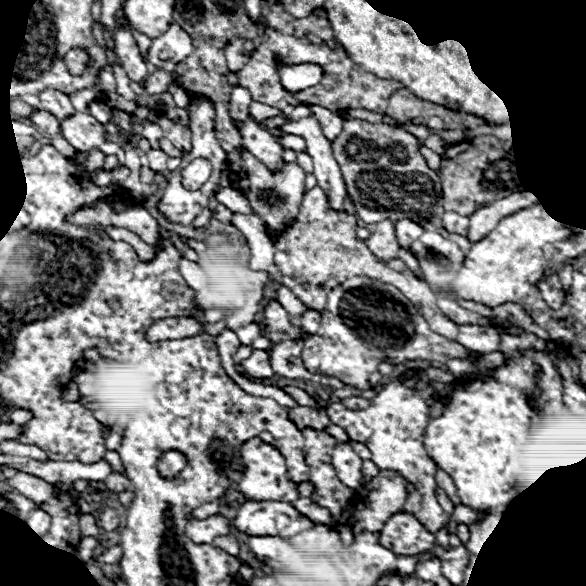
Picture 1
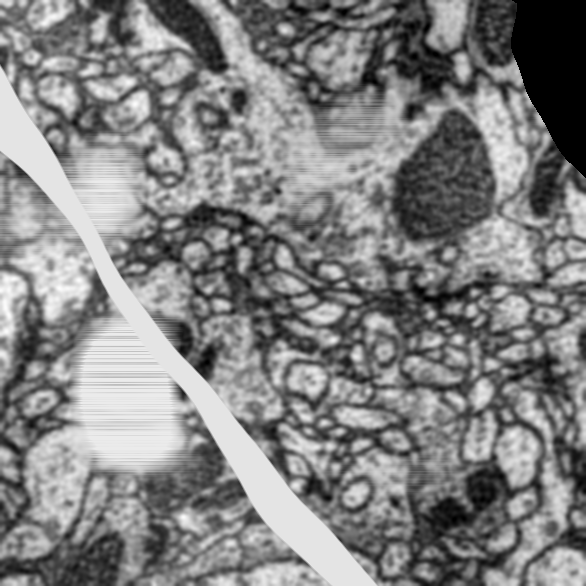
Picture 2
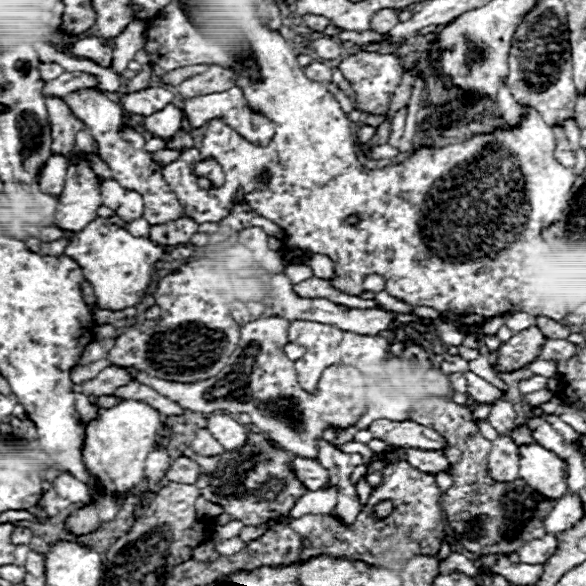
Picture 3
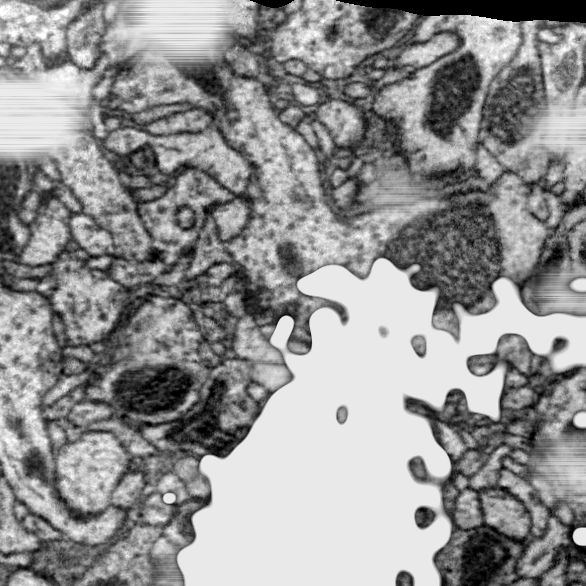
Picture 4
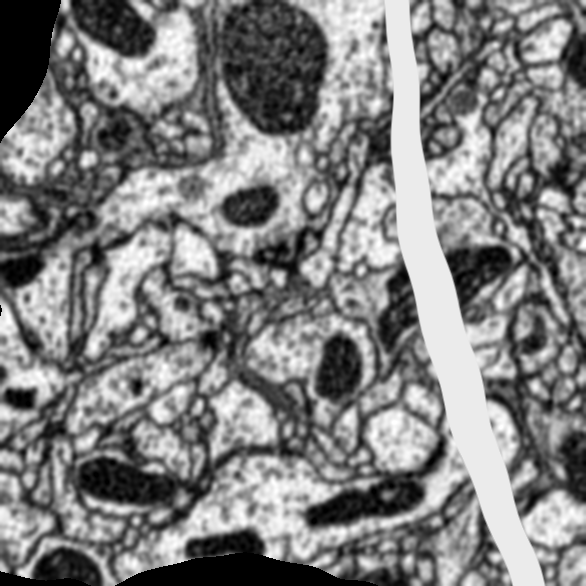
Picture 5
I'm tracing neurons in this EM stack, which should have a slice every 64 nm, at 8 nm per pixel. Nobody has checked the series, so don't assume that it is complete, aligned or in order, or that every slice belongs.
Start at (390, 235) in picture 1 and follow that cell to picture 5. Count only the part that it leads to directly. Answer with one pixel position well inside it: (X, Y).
(493, 328)

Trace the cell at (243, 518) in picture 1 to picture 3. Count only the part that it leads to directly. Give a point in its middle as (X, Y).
(164, 125)

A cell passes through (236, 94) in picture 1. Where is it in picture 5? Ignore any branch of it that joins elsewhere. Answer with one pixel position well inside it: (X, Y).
(547, 156)

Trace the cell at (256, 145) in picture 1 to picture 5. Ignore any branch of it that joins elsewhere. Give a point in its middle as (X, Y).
(511, 137)

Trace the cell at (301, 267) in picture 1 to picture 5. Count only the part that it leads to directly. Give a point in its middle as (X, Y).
(473, 262)

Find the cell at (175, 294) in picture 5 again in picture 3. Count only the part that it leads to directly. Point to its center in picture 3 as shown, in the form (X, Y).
(459, 229)

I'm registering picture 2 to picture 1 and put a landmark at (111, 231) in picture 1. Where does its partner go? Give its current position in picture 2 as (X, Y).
(423, 253)

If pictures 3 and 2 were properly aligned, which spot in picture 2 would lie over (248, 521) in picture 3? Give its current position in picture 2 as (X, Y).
(193, 535)

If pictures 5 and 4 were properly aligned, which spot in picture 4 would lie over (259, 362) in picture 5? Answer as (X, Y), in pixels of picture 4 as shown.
(145, 313)

